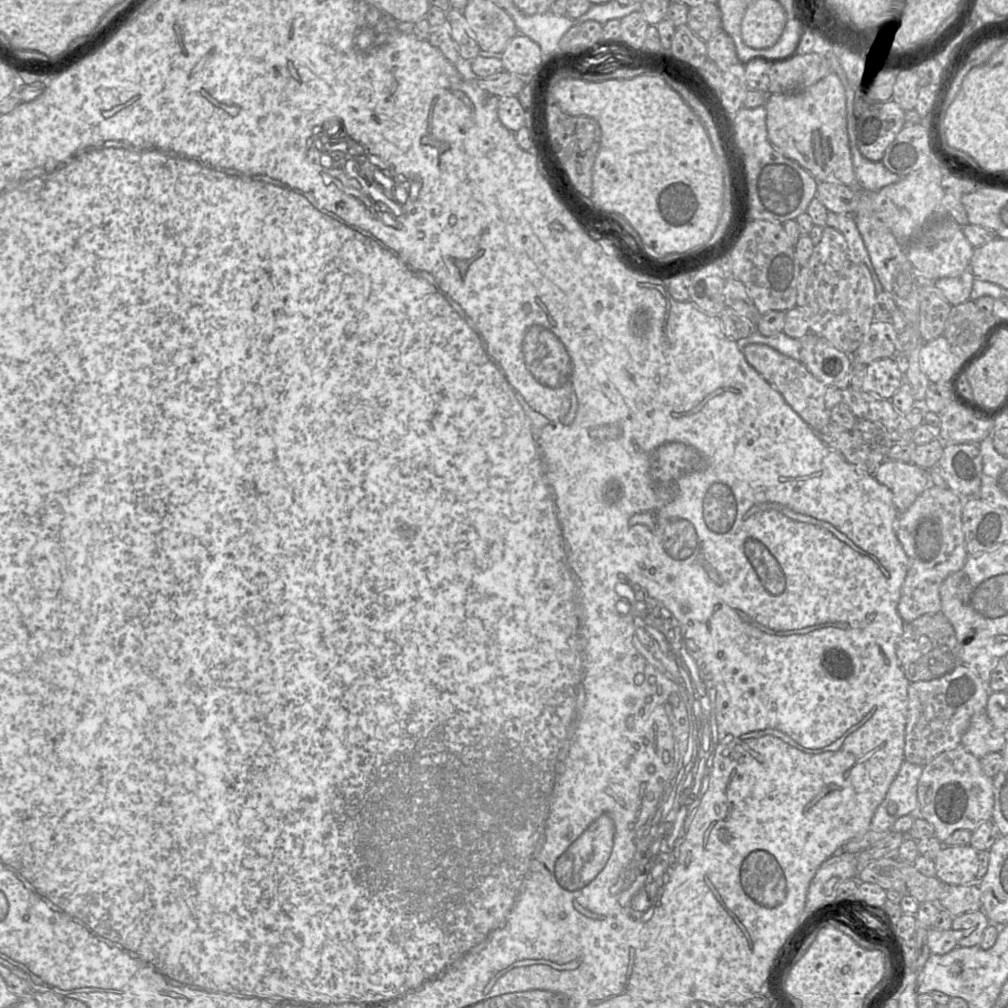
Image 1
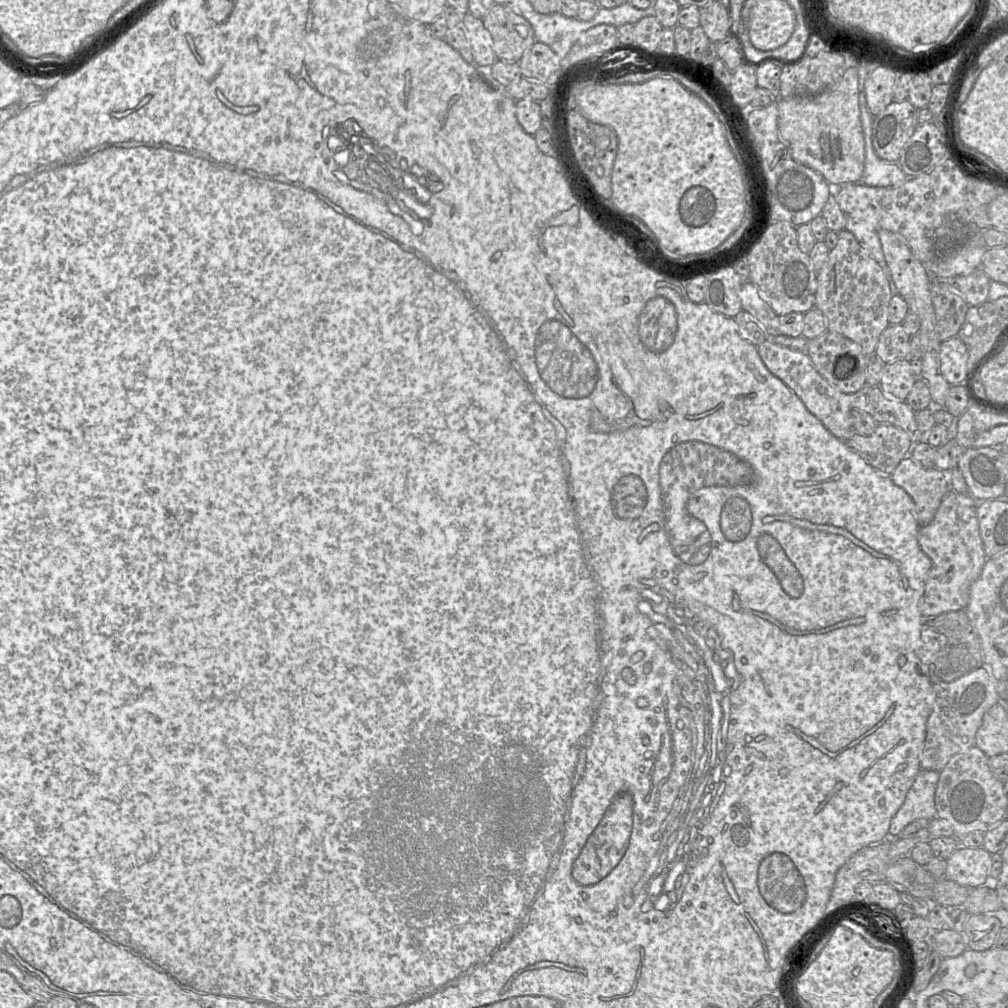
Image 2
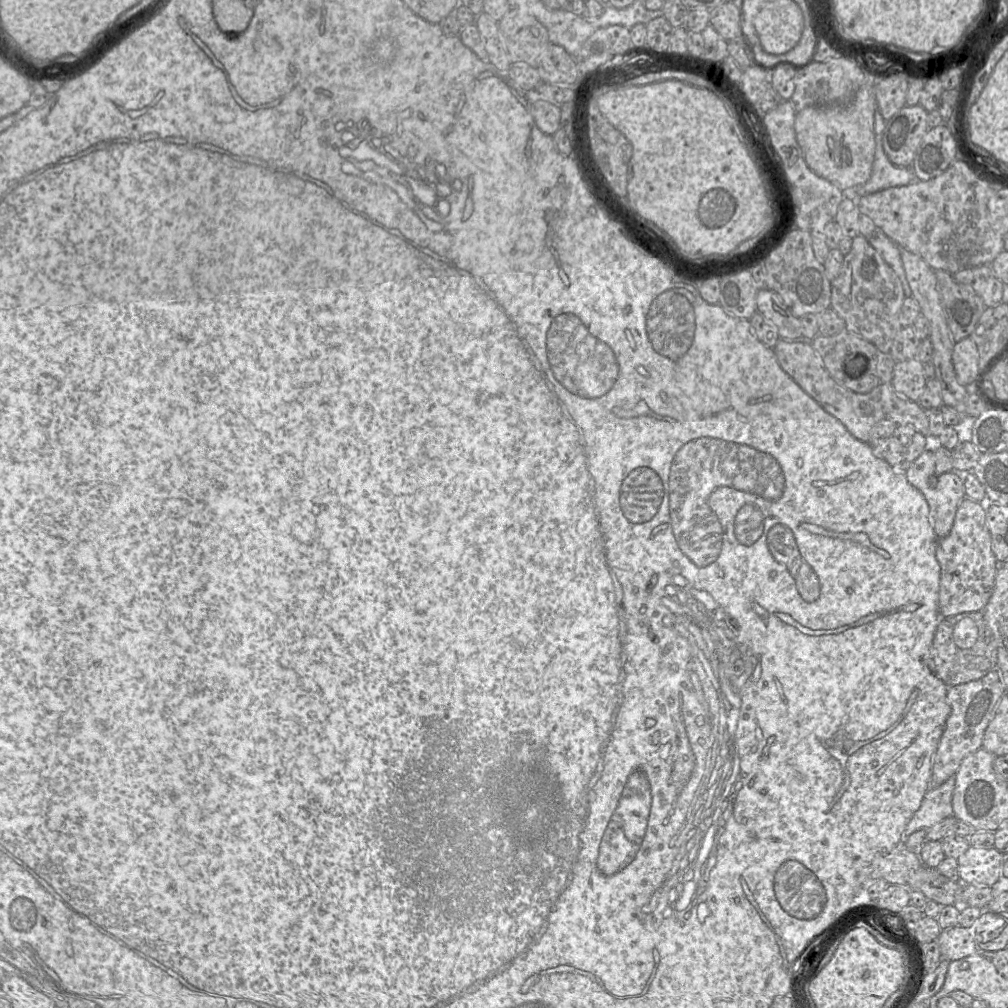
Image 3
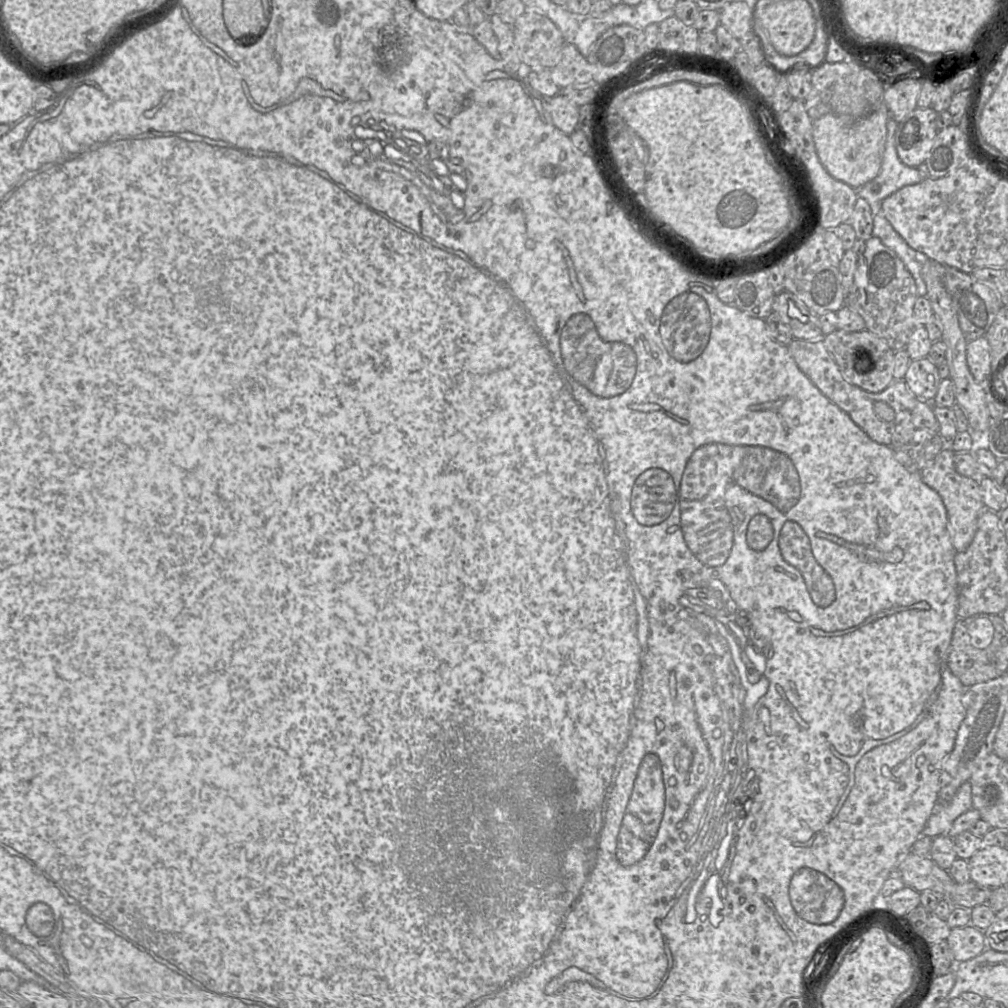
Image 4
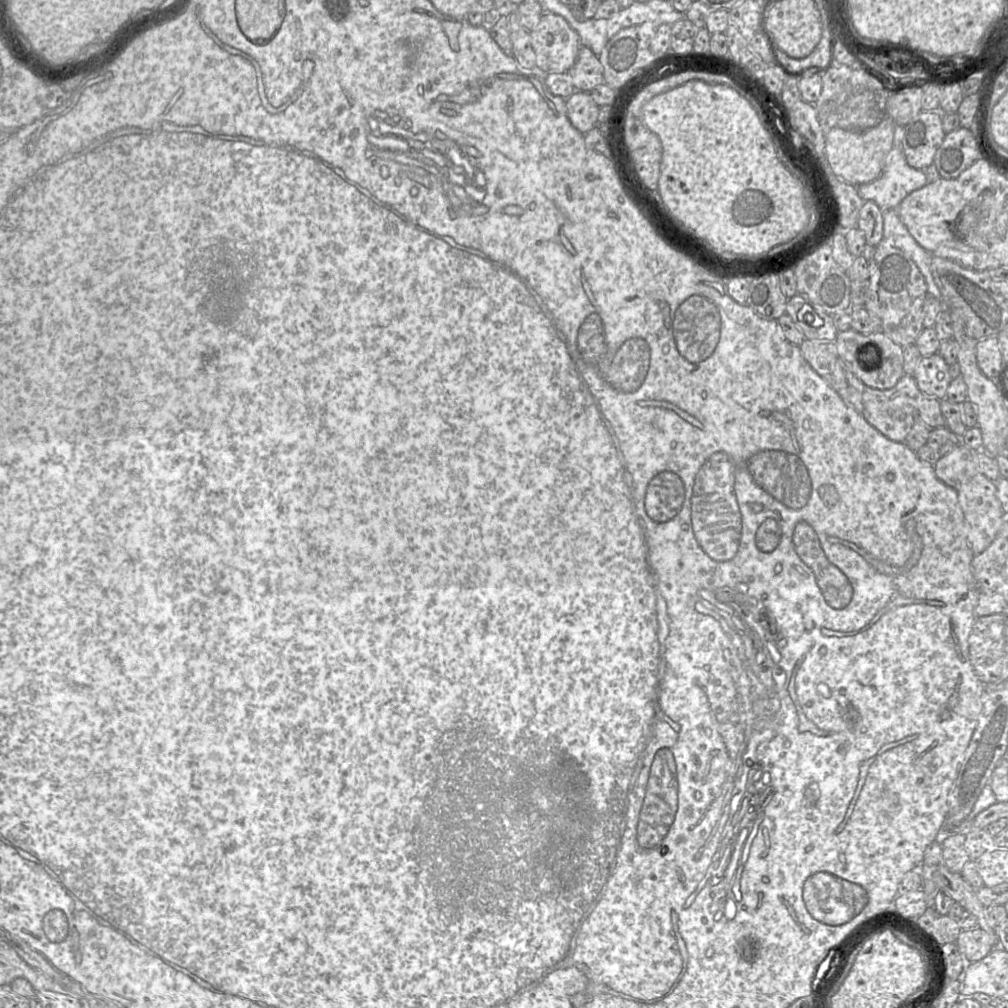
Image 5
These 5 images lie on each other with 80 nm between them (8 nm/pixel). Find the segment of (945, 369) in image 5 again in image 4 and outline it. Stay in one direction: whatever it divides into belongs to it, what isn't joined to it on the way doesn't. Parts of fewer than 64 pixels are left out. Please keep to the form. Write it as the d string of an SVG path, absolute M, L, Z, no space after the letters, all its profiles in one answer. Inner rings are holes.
M923 358L911 361L903 380L920 400L932 401L942 378L937 366Z

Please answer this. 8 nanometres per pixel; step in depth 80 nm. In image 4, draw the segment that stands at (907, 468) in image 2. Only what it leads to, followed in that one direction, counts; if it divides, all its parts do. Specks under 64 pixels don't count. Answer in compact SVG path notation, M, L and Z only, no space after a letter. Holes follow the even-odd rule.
M944 448L934 460L919 472L923 482L940 495L947 510L952 544L960 552L965 550L971 543L980 514L984 509L989 508L985 508L983 502L980 480L957 472L954 464L955 454L956 452L951 448Z

